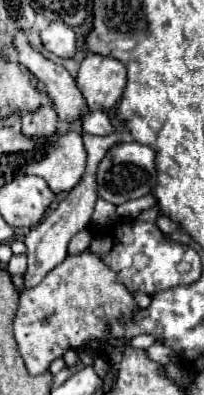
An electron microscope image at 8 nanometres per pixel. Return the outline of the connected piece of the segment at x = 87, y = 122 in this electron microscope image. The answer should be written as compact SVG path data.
M89 112L81 118L81 132L93 136L107 136L113 132L113 126L105 112Z

